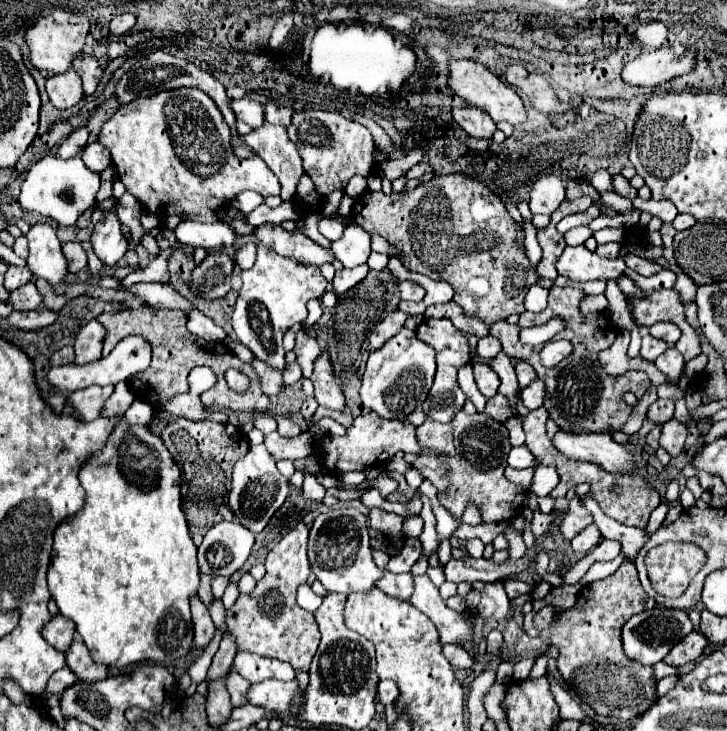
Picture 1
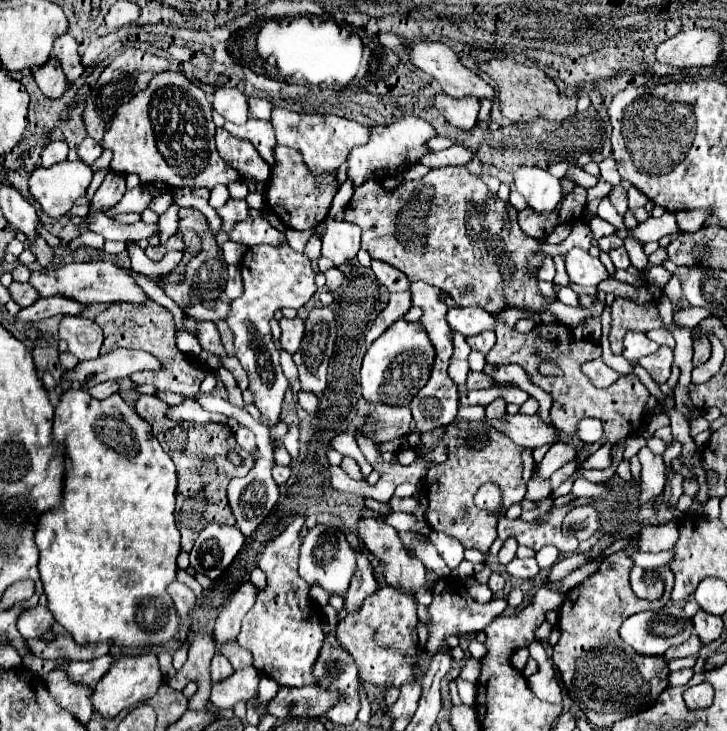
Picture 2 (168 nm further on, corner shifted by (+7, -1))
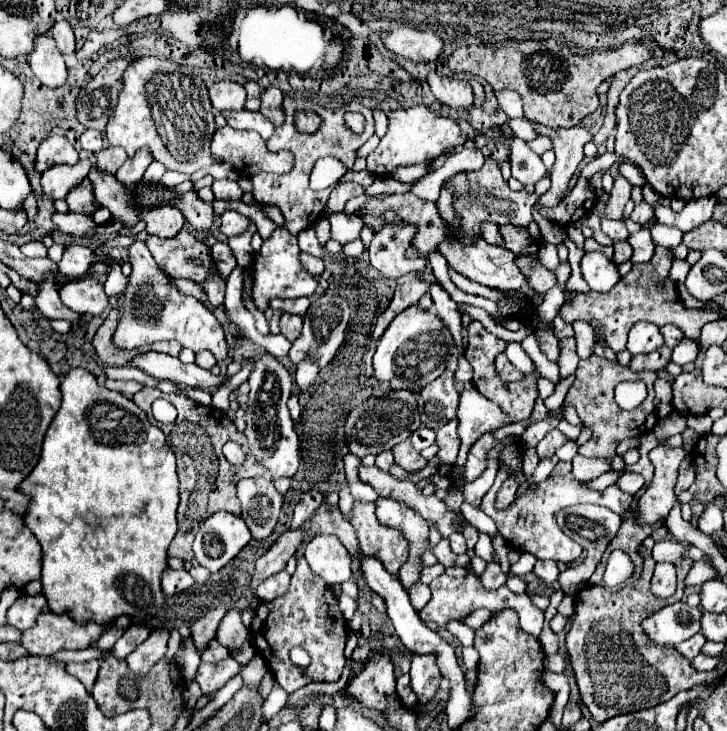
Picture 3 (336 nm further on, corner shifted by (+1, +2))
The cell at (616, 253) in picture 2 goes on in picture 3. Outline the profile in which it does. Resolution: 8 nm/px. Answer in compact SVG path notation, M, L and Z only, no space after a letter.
M623 240L623 242L615 242L613 248L615 248L615 260L623 260L623 262L627 262L627 260L631 258L631 254L633 254L631 244L629 244L627 240Z

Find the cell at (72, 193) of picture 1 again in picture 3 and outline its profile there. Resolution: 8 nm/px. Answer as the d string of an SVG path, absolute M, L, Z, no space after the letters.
M81 160L73 166L67 164L59 164L59 166L51 166L41 174L41 186L45 196L49 196L51 200L65 200L67 192L77 186L83 178L87 178L89 174L89 162Z

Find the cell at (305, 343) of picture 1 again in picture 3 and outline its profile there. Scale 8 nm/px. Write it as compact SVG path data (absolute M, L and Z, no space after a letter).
M283 314L281 320L279 320L279 328L281 328L281 334L293 342L297 336L299 336L299 330L303 326L303 318L301 316L293 316L293 314Z

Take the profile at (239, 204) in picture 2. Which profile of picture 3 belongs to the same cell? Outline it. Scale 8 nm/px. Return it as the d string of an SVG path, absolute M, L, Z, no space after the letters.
M215 180L211 190L213 190L215 198L219 198L219 200L241 200L241 196L243 196L243 190L233 180Z

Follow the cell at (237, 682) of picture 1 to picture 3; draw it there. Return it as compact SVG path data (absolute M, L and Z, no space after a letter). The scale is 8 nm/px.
M211 640L211 644L207 644L207 652L201 654L201 660L215 664L215 662L219 662L219 660L225 660L227 656L229 656L229 650L223 648L223 646L219 644L219 640Z

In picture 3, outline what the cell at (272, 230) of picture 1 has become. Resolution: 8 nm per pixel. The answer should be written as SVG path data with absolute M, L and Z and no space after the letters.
M227 210L227 212L221 216L221 232L223 232L227 238L241 234L243 230L247 230L249 224L251 224L251 220L249 220L247 216L241 216L241 214L235 212L235 210Z

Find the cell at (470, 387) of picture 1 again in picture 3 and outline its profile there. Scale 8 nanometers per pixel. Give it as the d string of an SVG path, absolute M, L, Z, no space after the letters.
M433 282L429 288L429 294L433 298L433 308L439 314L439 318L447 324L449 332L453 334L453 340L457 348L461 348L461 316L457 312L457 302L449 296L449 292L439 284Z

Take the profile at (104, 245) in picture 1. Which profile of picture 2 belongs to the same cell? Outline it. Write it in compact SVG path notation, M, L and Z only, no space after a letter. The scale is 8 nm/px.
M109 171L103 185L97 189L95 197L91 199L91 211L89 215L99 215L105 213L107 209L111 209L113 205L117 205L121 201L121 197L125 195L125 175Z

